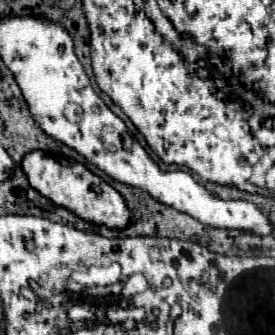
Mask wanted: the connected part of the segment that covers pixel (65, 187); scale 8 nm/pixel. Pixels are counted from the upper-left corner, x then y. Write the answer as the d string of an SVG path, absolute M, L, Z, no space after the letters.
M32 151L24 157L22 169L24 169L30 185L34 185L34 189L38 193L48 197L56 205L66 207L74 215L82 217L84 221L90 221L96 225L106 225L108 229L126 229L128 227L130 209L126 207L124 197L104 179L100 179L90 169L86 169L82 163L72 163L72 167L64 167L54 157L44 155L42 151Z

